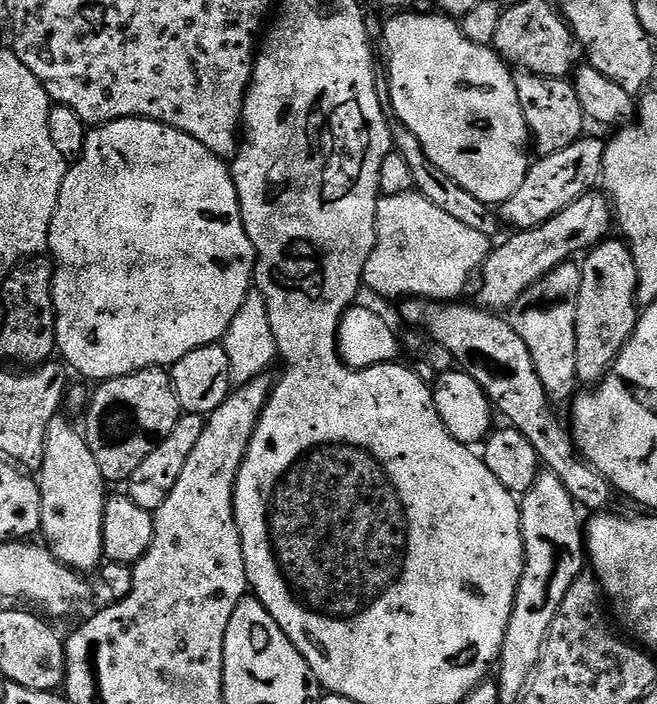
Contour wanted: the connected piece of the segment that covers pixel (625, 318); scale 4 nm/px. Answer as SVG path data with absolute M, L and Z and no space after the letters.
M605 238L583 257L584 281L580 291L576 349L577 373L593 382L608 375L620 352L623 351L638 319L636 291L640 285L640 271L632 250L623 239Z

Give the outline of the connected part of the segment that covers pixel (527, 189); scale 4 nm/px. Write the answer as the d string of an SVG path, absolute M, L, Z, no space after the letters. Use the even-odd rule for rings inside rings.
M581 135L570 146L560 148L549 156L540 156L529 163L526 182L522 182L516 193L510 194L510 198L506 198L506 202L499 205L498 212L504 215L506 223L513 224L511 227L516 230L536 228L566 210L566 206L578 202L578 198L593 191L601 183L606 144L603 139L595 140L588 135Z

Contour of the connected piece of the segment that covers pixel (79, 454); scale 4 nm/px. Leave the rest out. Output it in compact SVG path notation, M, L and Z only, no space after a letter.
M57 414L48 427L48 445L44 451L44 462L42 473L38 483L42 494L42 536L50 545L56 557L63 561L70 568L88 574L88 571L99 569L104 555L104 506L106 503L106 481L102 470L98 466L96 456L88 445L85 433L80 432L64 417L64 414Z

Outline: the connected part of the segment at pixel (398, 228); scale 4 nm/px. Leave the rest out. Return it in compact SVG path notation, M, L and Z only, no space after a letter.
M419 190L394 194L393 196L384 196L378 206L378 214L376 215L376 245L370 254L370 262L366 262L364 284L367 285L367 287L372 287L380 296L402 296L401 298L425 297L433 298L438 302L451 301L453 298L459 297L456 295L471 282L472 275L474 275L475 272L477 275L477 273L483 269L484 262L488 258L490 243L488 244L487 238L479 232L480 230L479 227L467 224L466 222L460 222L458 218L454 218L445 208L441 208L431 197L425 196L424 193Z

